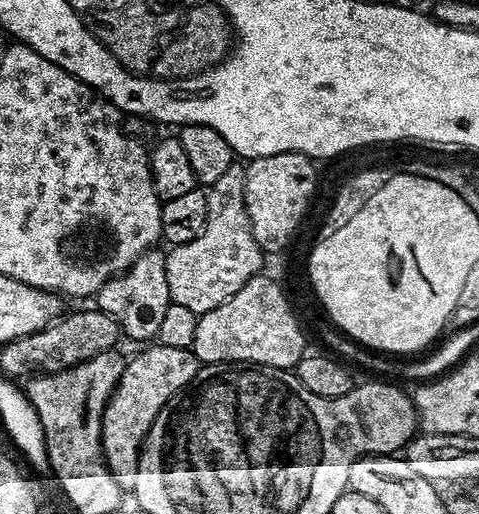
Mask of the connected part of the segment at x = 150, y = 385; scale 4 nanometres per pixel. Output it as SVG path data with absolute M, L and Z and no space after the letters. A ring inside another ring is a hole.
M159 343L141 349L144 350L133 361L125 364L120 381L104 408L104 418L100 421L100 448L104 450L104 463L124 491L135 486L140 447L154 419L160 414L160 408L175 393L187 387L202 364L191 349L166 347Z

